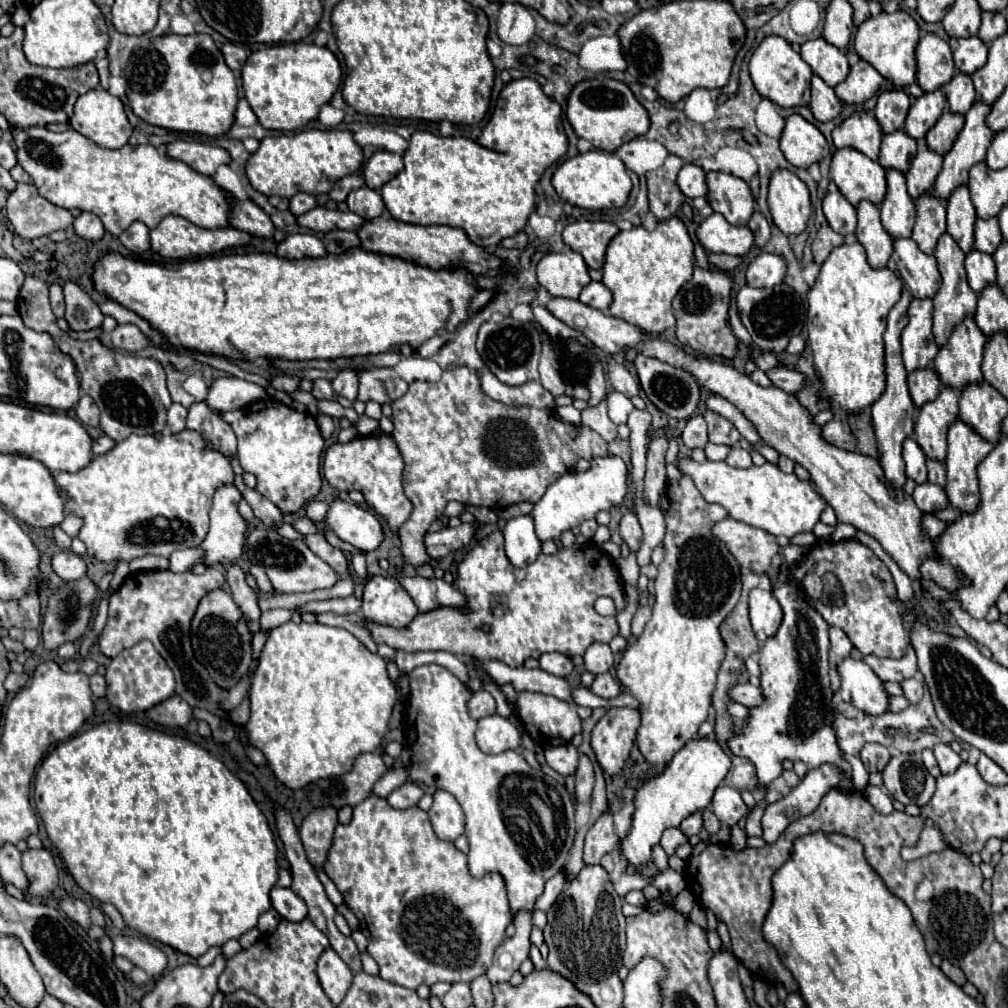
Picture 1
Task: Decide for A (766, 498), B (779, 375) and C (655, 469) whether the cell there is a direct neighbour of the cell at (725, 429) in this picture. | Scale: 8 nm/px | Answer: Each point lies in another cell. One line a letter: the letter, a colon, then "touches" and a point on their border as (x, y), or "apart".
A: apart
B: apart
C: apart

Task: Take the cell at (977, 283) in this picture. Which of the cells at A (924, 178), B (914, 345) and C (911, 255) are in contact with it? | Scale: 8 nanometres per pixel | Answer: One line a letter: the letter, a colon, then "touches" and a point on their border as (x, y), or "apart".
A: apart
B: apart
C: apart

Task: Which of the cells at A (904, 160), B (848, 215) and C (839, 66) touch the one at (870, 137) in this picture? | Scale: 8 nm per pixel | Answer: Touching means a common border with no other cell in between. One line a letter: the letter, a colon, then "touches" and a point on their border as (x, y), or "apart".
A: touches (880, 146)
B: apart
C: apart

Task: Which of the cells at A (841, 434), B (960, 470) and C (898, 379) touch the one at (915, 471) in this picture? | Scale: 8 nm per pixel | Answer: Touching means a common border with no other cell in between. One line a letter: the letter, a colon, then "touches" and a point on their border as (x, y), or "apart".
A: apart
B: apart
C: touches (903, 458)

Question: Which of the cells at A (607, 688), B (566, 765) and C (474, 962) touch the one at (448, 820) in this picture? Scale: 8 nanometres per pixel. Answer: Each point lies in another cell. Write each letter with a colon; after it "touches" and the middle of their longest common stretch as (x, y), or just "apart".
A: apart
B: apart
C: touches (434, 831)

